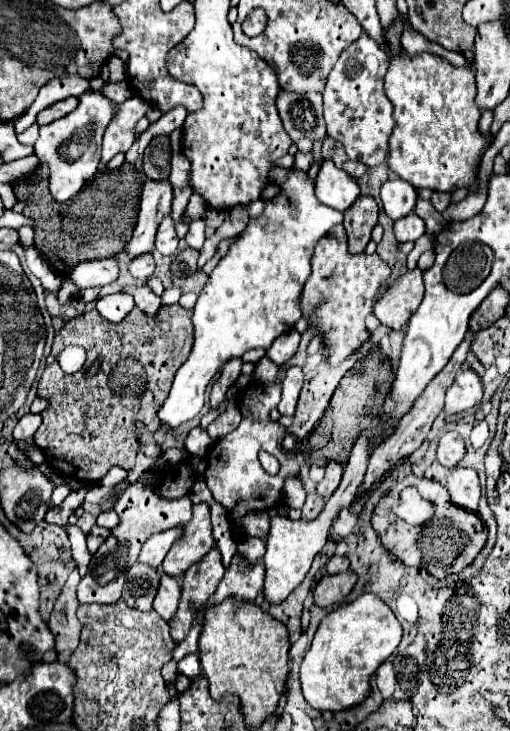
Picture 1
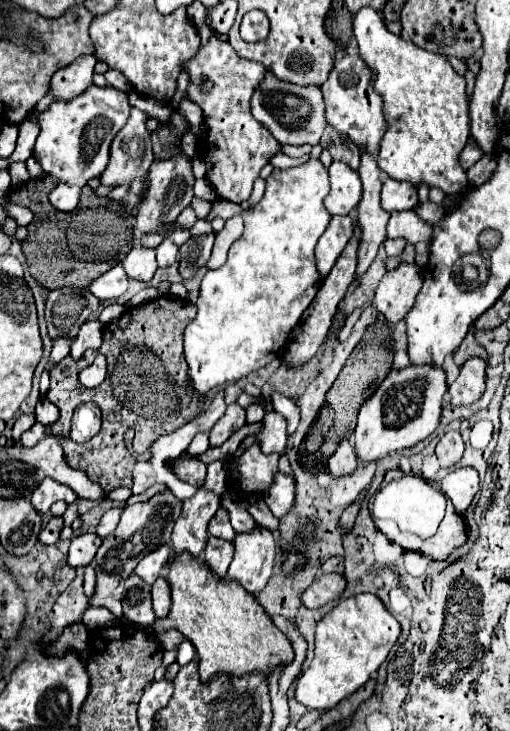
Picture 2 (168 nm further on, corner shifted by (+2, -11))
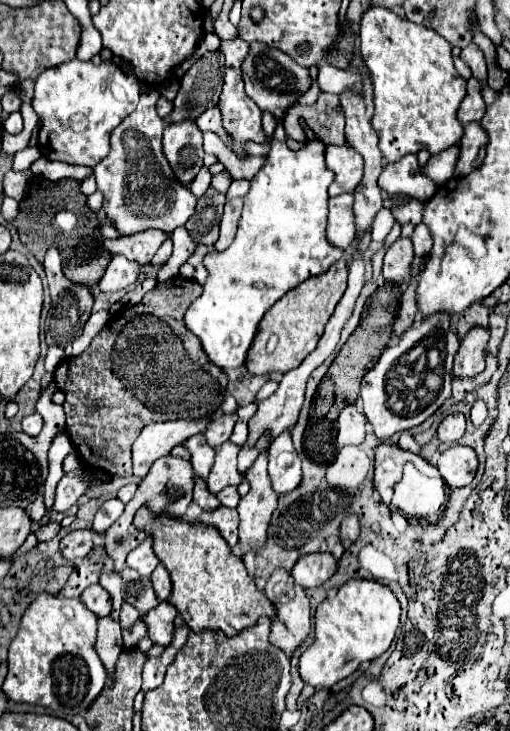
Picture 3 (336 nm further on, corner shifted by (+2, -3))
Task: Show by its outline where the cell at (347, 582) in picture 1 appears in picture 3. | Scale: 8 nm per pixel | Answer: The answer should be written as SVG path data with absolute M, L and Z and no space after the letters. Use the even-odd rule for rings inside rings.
M317 552L301 556L291 568L293 580L303 588L321 586L337 570L337 560L329 552Z

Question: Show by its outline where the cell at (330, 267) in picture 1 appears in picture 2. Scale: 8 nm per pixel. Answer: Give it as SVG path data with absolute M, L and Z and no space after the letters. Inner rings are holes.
M333 216L329 222L329 228L323 232L315 246L315 260L317 260L317 272L321 280L331 272L335 260L345 248L353 234L353 220L351 216Z

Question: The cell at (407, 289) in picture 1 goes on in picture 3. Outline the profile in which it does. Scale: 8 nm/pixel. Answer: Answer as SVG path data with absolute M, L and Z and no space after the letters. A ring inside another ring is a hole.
M399 236L385 252L383 260L383 276L389 282L403 284L407 278L411 278L411 260L413 260L413 242L411 238Z

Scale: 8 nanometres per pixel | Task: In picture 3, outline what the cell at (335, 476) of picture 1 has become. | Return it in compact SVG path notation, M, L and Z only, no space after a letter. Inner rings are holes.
M357 402L347 404L339 414L339 436L337 436L337 448L343 448L347 444L361 444L367 434L367 418L363 416L363 410L357 406Z

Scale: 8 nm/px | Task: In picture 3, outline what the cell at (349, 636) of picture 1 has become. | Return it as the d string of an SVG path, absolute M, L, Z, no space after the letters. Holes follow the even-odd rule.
M365 578L347 580L337 594L317 606L313 640L299 658L301 678L315 688L329 688L353 674L361 662L379 658L395 638L399 614L399 600L385 584Z

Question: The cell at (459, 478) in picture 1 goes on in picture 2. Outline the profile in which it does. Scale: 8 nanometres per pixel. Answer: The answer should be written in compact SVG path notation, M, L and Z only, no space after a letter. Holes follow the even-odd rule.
M455 468L449 472L443 482L443 494L453 502L459 514L465 514L471 500L479 492L479 476L473 468Z

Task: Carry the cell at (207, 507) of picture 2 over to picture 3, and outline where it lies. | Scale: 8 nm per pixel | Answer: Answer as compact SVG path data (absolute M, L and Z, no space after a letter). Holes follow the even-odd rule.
M227 442L221 444L217 448L217 456L215 456L215 464L213 470L207 478L207 488L217 494L219 490L223 490L225 486L231 486L235 480L243 480L241 472L237 470L237 454L239 454L241 446Z

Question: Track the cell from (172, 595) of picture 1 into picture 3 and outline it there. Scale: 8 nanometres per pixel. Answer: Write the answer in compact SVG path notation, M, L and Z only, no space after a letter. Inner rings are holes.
M159 564L159 566L155 568L155 572L151 574L151 582L153 582L153 588L155 588L159 600L167 600L167 598L171 596L173 584L171 584L169 572L167 572L167 568L165 568L163 564Z

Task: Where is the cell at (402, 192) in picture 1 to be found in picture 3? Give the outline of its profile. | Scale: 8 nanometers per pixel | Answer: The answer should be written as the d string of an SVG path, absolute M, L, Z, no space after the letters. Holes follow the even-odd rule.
M405 156L403 160L385 164L379 176L379 186L389 194L413 196L419 202L427 202L437 190L435 182L421 174L417 156Z

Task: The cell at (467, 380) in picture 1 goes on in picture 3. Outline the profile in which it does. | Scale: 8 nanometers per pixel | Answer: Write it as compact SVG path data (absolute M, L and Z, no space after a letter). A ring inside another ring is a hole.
M473 326L465 334L465 338L461 340L461 346L455 354L455 366L453 366L455 378L477 376L479 372L483 372L487 340L489 340L489 330L483 326Z

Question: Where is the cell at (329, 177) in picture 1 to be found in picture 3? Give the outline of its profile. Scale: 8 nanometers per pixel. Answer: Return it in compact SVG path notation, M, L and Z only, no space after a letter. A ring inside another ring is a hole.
M347 144L325 148L327 168L335 172L335 180L329 186L329 196L353 192L363 176L363 158Z

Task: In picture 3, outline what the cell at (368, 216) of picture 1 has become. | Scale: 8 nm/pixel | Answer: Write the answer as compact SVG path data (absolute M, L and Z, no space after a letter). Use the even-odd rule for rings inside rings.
M339 260L325 274L305 280L303 284L299 284L299 288L293 288L291 292L287 292L287 296L275 302L273 308L263 316L259 332L251 344L251 352L247 354L245 366L249 374L255 376L263 376L267 372L285 374L297 368L303 362L303 358L315 350L323 334L323 328L331 318L337 302L341 300L345 288L347 288L347 264Z

